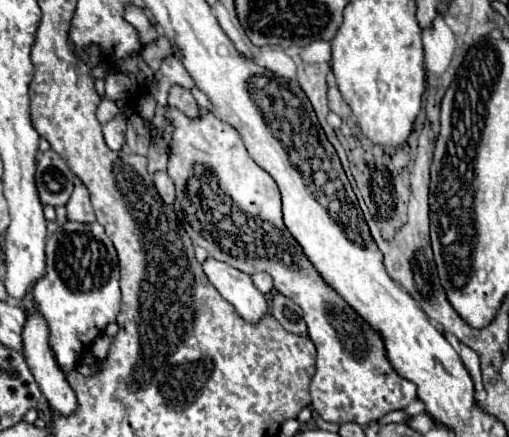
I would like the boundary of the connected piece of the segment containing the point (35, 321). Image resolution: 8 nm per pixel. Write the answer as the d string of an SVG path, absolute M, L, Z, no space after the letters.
M29 296L29 302L31 302L31 308L27 310L27 318L25 318L25 324L23 324L23 332L21 332L21 338L23 338L23 354L25 354L25 360L27 360L27 366L39 386L39 390L43 392L43 396L47 398L51 410L59 416L71 416L77 408L79 408L79 402L77 402L77 396L73 392L73 388L69 386L67 378L65 378L65 372L59 368L57 360L55 360L55 354L49 346L49 324L47 320L41 316L41 312L37 310L37 304L35 300Z

